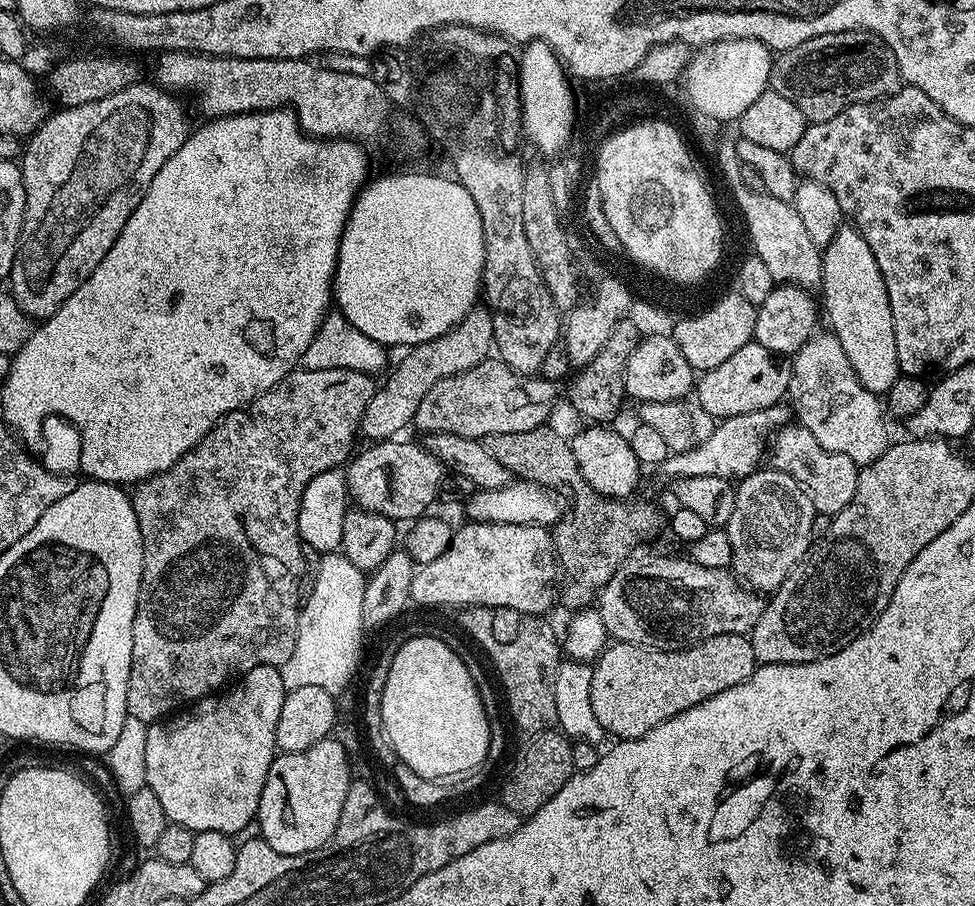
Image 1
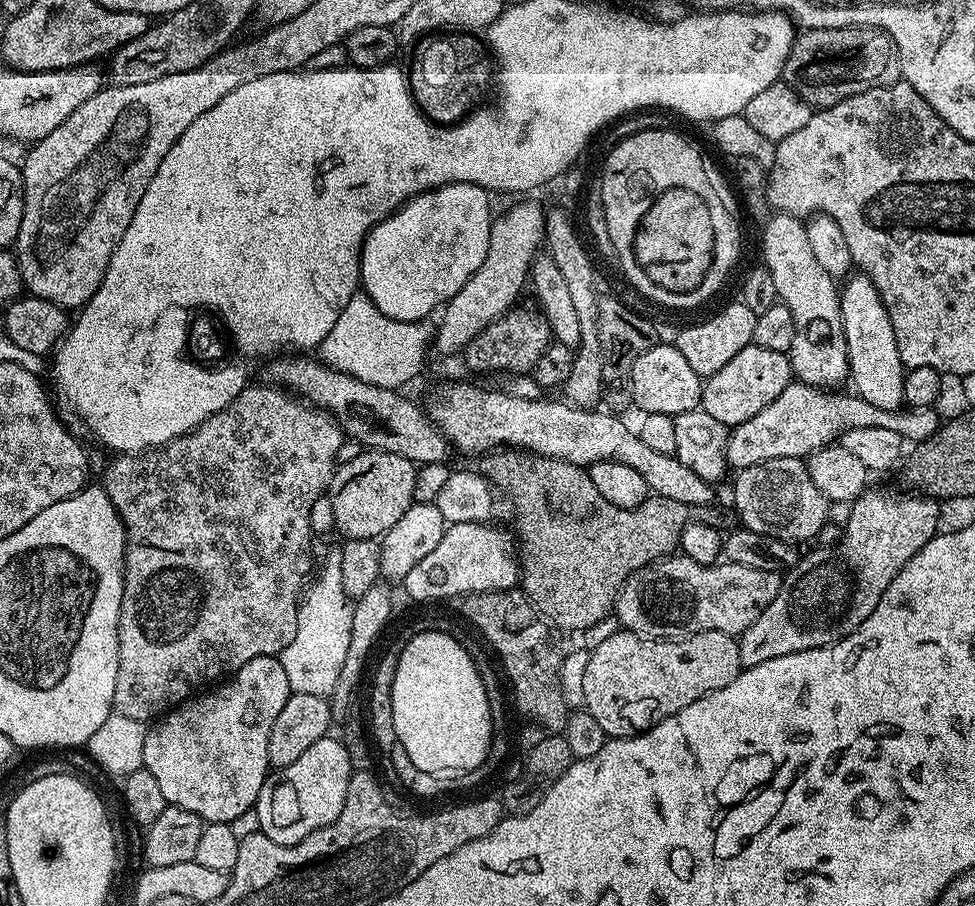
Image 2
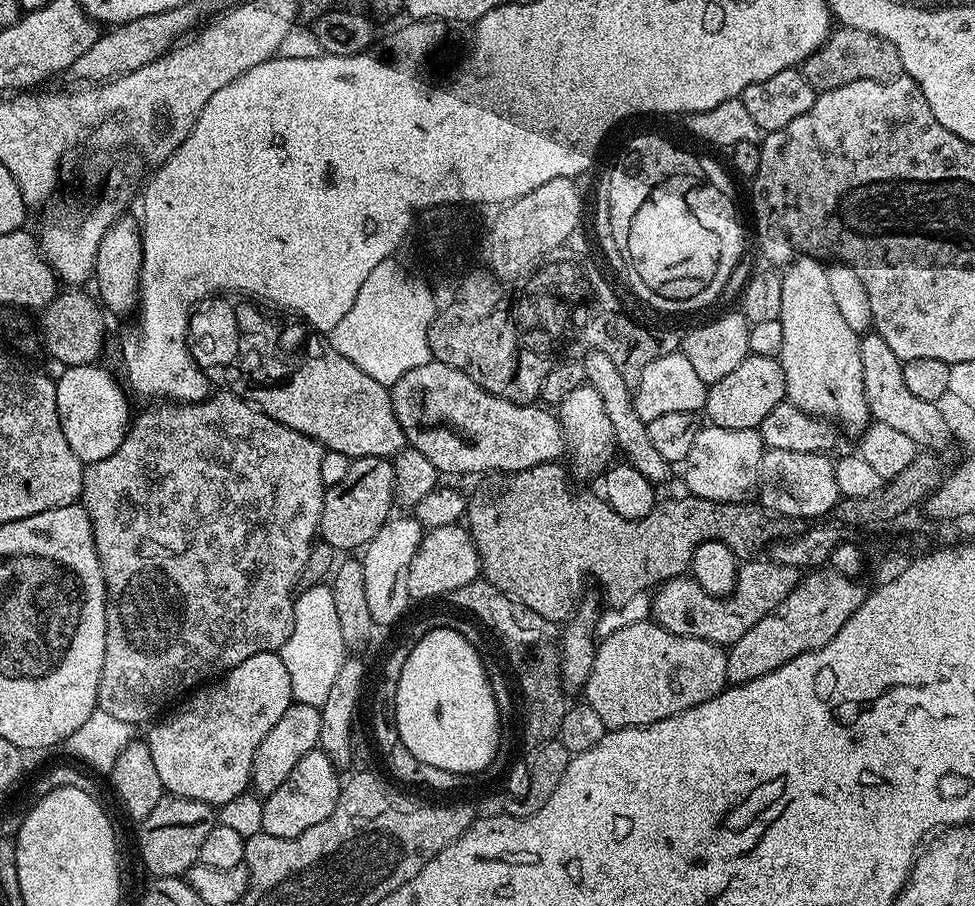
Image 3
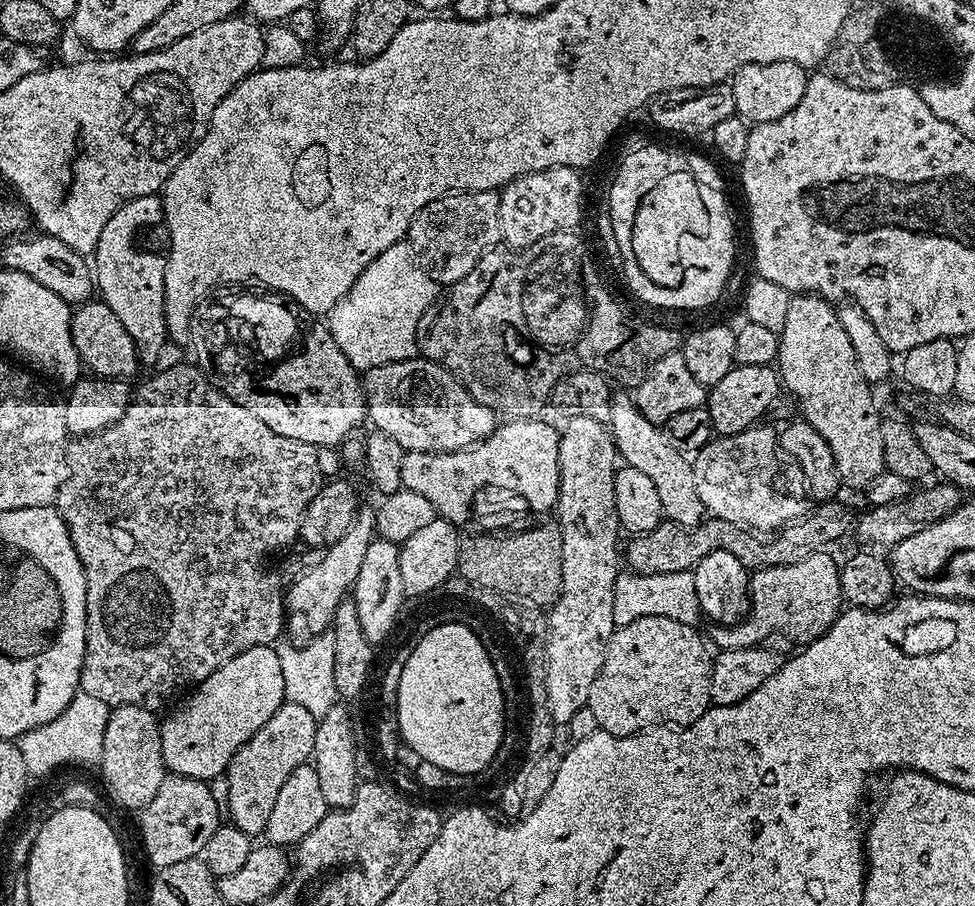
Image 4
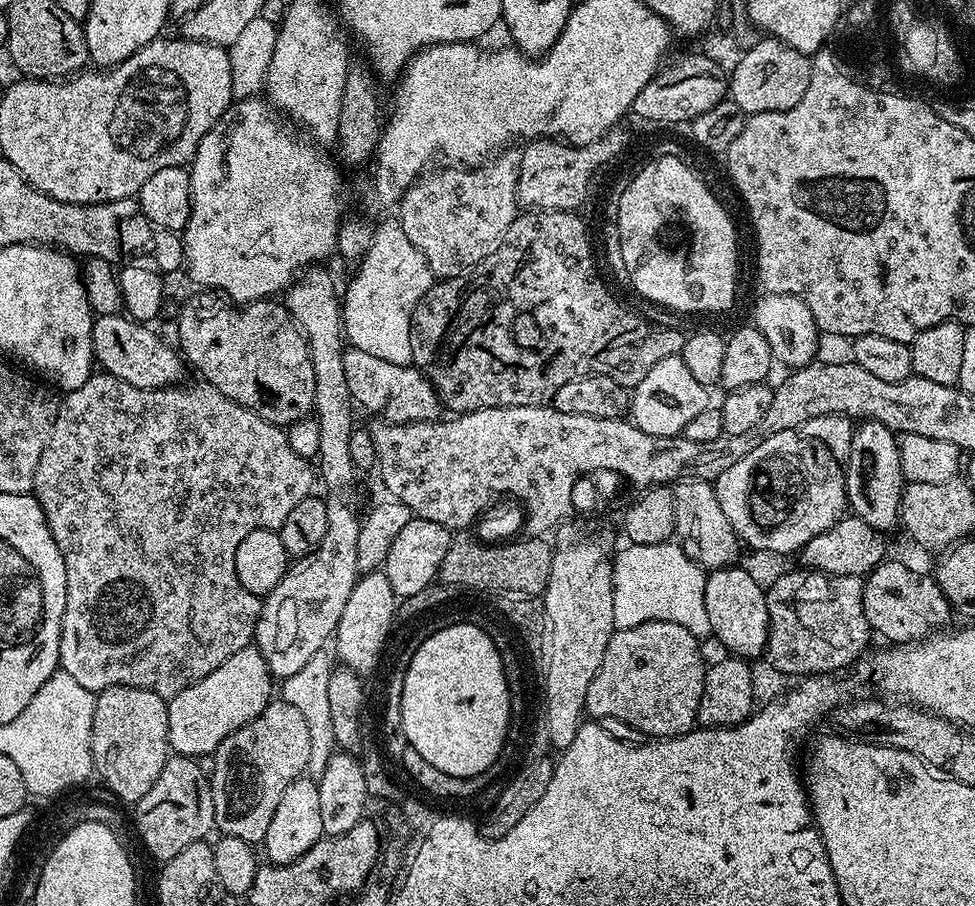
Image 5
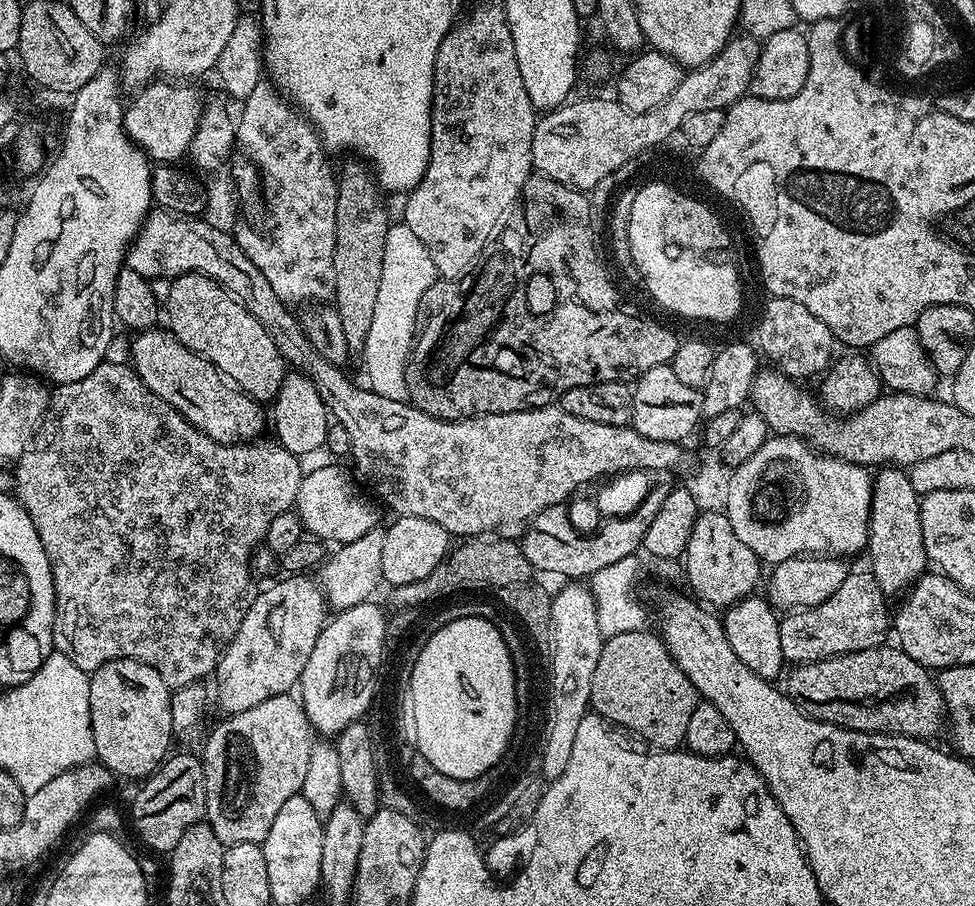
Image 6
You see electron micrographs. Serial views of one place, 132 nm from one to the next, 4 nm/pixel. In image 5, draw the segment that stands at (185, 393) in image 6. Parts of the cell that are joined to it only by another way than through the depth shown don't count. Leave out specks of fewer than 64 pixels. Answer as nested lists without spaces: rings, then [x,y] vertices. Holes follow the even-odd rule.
[[[124,314],[96,316],[92,322],[92,355],[95,363],[114,378],[130,382],[139,388],[171,388],[179,385],[184,376],[185,361],[175,347],[160,340],[147,323]]]

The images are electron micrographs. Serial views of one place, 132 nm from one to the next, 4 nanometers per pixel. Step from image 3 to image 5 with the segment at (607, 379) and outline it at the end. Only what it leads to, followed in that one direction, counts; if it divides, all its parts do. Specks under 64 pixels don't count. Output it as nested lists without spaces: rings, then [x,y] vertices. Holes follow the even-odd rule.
[[[688,476],[685,480],[678,480],[671,485],[671,490],[676,523],[674,536],[681,550],[705,570],[735,565],[736,555],[739,554],[740,548],[742,549],[742,541],[737,536],[734,526],[730,526],[730,518],[726,518],[726,513],[718,502],[713,481]]]

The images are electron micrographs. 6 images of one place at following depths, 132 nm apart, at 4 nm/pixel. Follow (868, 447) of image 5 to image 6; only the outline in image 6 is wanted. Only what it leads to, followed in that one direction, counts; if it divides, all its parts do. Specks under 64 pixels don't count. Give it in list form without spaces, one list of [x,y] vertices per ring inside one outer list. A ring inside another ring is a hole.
[[[884,466],[875,473],[872,481],[872,505],[868,519],[866,552],[867,555],[872,555],[872,576],[878,582],[878,586],[882,586],[884,595],[889,598],[907,593],[912,585],[925,575],[929,567],[926,546],[922,542],[920,496],[914,490],[903,467]]]

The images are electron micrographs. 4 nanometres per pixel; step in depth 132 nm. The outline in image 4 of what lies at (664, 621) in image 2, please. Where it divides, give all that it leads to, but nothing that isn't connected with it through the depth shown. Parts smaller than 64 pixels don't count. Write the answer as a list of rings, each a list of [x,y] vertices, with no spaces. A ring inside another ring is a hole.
[[[831,551],[810,554],[802,562],[790,566],[758,568],[750,576],[748,615],[731,626],[716,626],[711,630],[711,643],[720,650],[738,650],[763,645],[771,636],[789,636],[796,646],[811,644],[828,631],[842,611],[841,565],[836,564]]]

